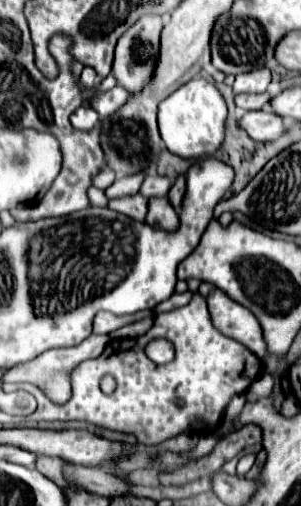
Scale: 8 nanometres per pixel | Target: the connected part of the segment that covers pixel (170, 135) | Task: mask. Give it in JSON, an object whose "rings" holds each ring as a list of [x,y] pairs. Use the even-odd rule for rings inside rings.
{"rings":[[[201,77],[191,79],[173,95],[169,95],[163,103],[159,103],[159,113],[157,113],[159,133],[167,149],[179,157],[193,157],[193,159],[211,155],[213,151],[219,149],[225,129],[225,117],[227,117],[227,107],[221,93],[213,83]]]}

